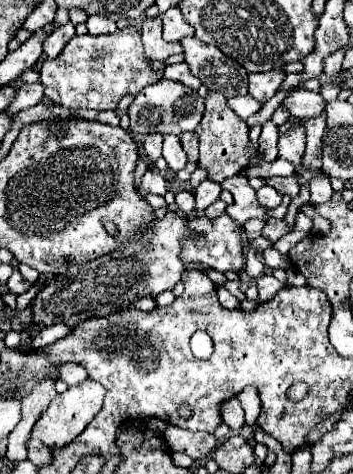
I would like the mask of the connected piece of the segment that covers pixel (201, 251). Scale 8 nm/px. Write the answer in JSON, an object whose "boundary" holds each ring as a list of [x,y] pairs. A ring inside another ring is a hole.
{"boundary":[[[220,215],[216,219],[206,219],[206,217],[194,217],[188,219],[188,227],[192,231],[196,231],[200,235],[200,241],[188,241],[182,247],[182,261],[190,263],[190,261],[198,261],[208,265],[210,269],[216,271],[242,271],[244,267],[244,253],[242,253],[242,239],[240,239],[240,231],[242,225],[234,223],[234,219],[230,219],[230,215]]]}

